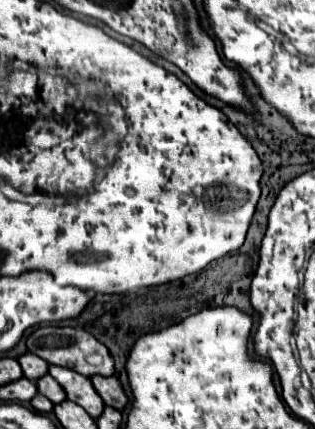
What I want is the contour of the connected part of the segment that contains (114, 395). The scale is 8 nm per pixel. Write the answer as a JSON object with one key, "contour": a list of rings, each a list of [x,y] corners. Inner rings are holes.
{"contour":[[[93,376],[91,378],[95,390],[99,392],[99,396],[103,398],[103,402],[111,408],[117,408],[117,410],[123,410],[129,402],[121,382],[115,378],[115,376],[109,376],[109,378],[103,378],[103,376]]]}

